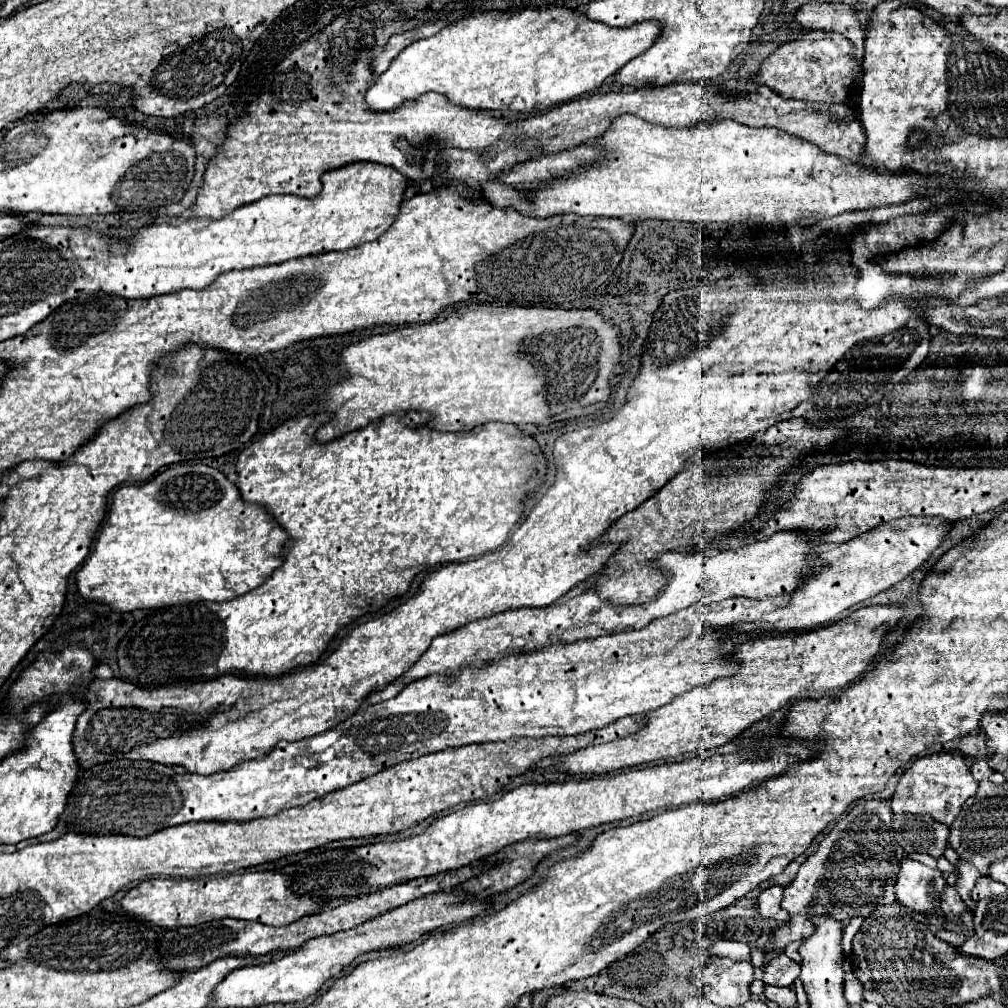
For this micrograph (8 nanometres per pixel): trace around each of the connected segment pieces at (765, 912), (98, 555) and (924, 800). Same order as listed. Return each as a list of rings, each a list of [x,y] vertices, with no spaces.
[[[774,885],[774,887],[764,889],[764,891],[760,893],[760,897],[758,897],[758,913],[760,913],[764,919],[786,921],[788,915],[786,915],[786,911],[782,911],[780,901],[782,901],[782,887],[780,887],[780,885]]]
[[[176,463],[170,465],[170,469],[158,473],[152,481],[142,483],[142,485],[122,485],[114,495],[112,495],[112,507],[108,509],[108,521],[104,521],[104,527],[98,533],[100,537],[96,539],[96,547],[90,551],[92,555],[84,561],[84,567],[78,569],[76,573],[76,585],[78,585],[78,593],[82,599],[86,601],[94,601],[94,603],[102,603],[106,607],[110,607],[112,611],[136,611],[138,609],[166,609],[176,604],[186,604],[200,601],[230,601],[232,597],[240,597],[248,591],[252,591],[254,587],[258,587],[260,583],[264,583],[264,579],[282,565],[282,545],[286,543],[286,533],[282,529],[278,529],[276,525],[272,525],[270,529],[270,515],[252,503],[244,503],[240,499],[240,493],[236,489],[236,485],[232,485],[218,469],[208,467],[208,465],[184,465],[184,463]]]
[[[960,751],[950,753],[934,753],[916,759],[906,773],[900,777],[894,797],[890,799],[890,809],[894,815],[898,813],[920,813],[930,815],[932,819],[950,825],[960,813],[964,801],[978,791],[978,781],[972,777],[966,759]]]

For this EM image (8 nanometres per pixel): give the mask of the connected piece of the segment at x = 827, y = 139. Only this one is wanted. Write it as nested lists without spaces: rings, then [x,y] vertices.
[[[766,87],[766,103],[762,103],[762,111],[758,111],[762,119],[766,119],[766,125],[778,127],[780,131],[788,131],[790,135],[796,135],[800,139],[806,139],[820,147],[824,153],[838,155],[842,159],[848,159],[852,163],[864,163],[862,159],[862,127],[858,123],[858,113],[852,107],[844,105],[818,105],[818,111],[810,107],[808,101],[796,101],[796,99],[782,99],[774,89]]]

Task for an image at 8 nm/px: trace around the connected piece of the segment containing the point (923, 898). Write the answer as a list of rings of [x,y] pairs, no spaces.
[[[908,855],[900,863],[900,873],[896,879],[896,899],[898,903],[926,913],[940,905],[940,893],[946,881],[942,871],[926,867]]]

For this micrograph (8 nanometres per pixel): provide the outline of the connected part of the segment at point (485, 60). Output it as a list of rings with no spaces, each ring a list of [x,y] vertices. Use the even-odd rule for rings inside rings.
[[[550,7],[550,9],[524,9],[516,13],[484,11],[470,15],[468,19],[444,27],[440,33],[420,39],[408,45],[390,67],[372,83],[366,91],[364,101],[370,111],[386,113],[398,109],[404,101],[418,99],[426,91],[436,91],[446,95],[452,103],[462,107],[486,107],[486,109],[506,109],[512,113],[542,113],[560,103],[568,103],[596,87],[614,75],[618,67],[626,65],[630,59],[638,57],[646,47],[658,37],[658,23],[638,23],[638,27],[606,27],[604,23],[594,23],[584,15],[570,9]]]

